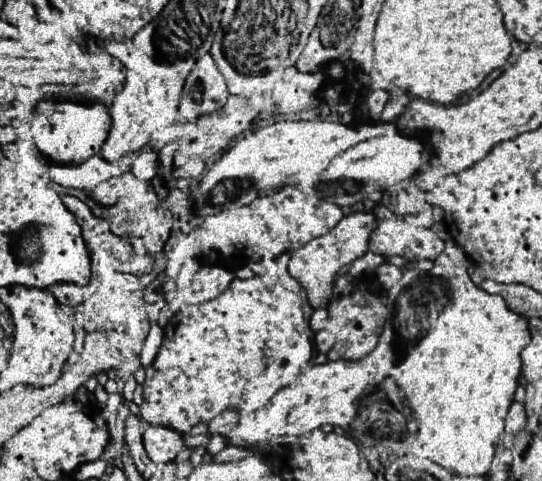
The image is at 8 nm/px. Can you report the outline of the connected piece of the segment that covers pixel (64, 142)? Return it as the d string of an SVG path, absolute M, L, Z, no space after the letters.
M39 102L35 108L35 118L31 122L33 142L51 160L63 160L63 164L79 164L87 156L97 156L107 134L109 134L109 108L103 104L79 104L69 102Z

